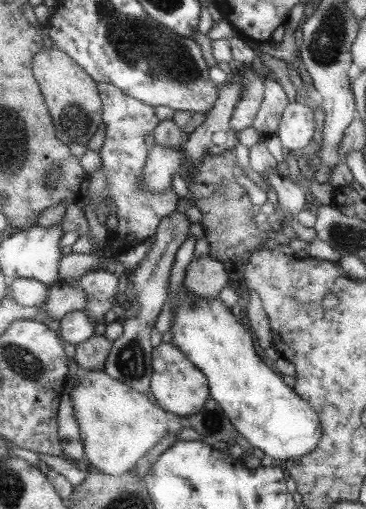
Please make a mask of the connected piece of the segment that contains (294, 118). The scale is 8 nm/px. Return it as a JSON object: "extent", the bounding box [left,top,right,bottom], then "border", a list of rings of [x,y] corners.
{"extent":[274,103,314,150],"border":[[[298,103],[287,104],[280,115],[274,134],[279,138],[283,150],[302,149],[314,132],[313,111]]]}

